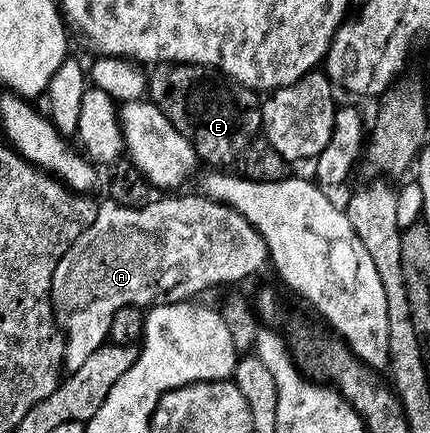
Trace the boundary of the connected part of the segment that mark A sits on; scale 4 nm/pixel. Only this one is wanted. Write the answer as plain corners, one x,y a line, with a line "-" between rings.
204,194
185,195
182,199
173,199
177,197
165,197
169,199
161,199
150,201
143,207
119,207
112,201
105,201
98,206
97,216
95,217
95,225
91,225
79,237
79,241
75,241
75,245
71,245
71,249
59,261
59,265
55,269
55,277
53,278
53,310
55,318
67,340
65,344
65,367
70,372
83,369
83,365
87,362
87,357
91,357
91,353
95,353
100,347
106,346
109,338
109,330
111,329
111,320
115,318
115,313
119,313
119,309
124,307
139,307
142,309
152,308
154,305
160,304
162,301
167,303
179,303
182,301
192,300
194,297
201,297
204,291
209,291
212,287
221,287
224,283
233,283
229,285
241,285
244,279
252,277
256,271
261,271
270,262
269,247
263,241
263,237
251,225
251,221
247,221
247,217
243,217
234,207
229,207
225,203
216,203
214,199
205,198

